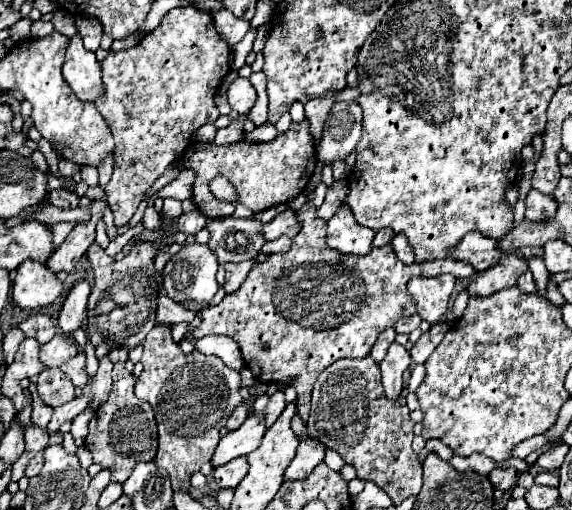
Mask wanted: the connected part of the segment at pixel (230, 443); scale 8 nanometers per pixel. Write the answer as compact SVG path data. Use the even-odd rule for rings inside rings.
M248 416L246 422L240 426L240 430L234 430L234 432L228 432L214 456L212 456L212 466L220 466L220 464L226 464L228 460L232 458L238 458L238 456L246 456L250 452L254 452L258 446L260 446L260 440L266 432L266 424L264 424L264 416Z

